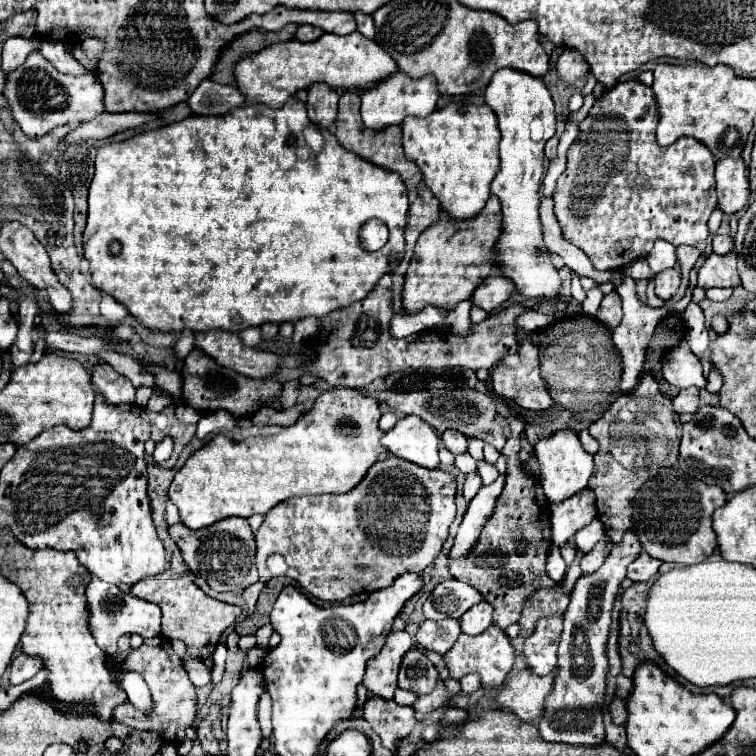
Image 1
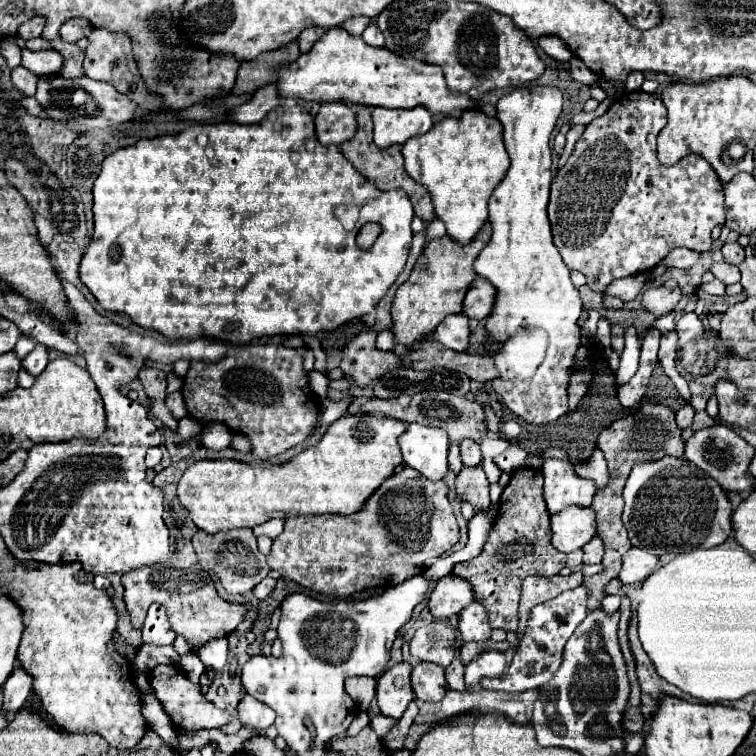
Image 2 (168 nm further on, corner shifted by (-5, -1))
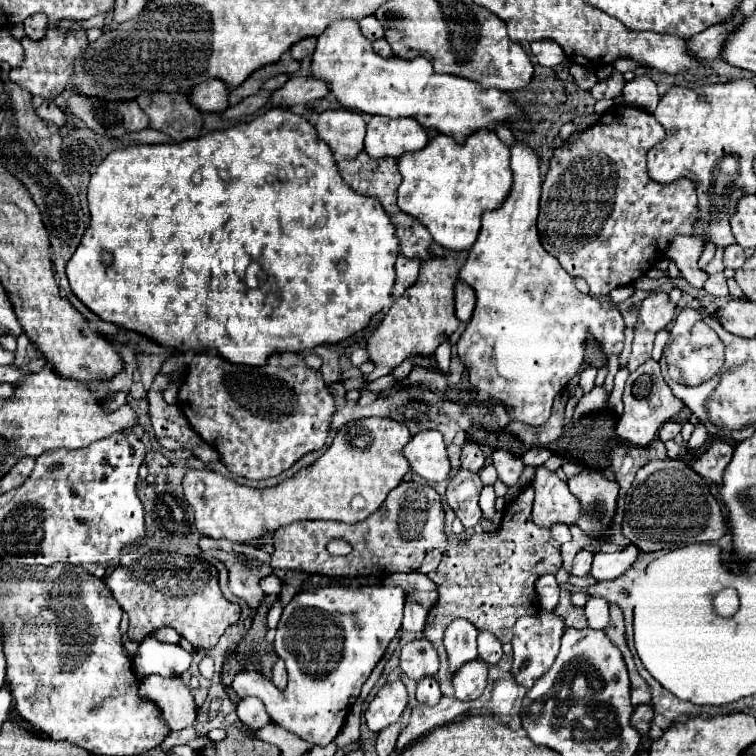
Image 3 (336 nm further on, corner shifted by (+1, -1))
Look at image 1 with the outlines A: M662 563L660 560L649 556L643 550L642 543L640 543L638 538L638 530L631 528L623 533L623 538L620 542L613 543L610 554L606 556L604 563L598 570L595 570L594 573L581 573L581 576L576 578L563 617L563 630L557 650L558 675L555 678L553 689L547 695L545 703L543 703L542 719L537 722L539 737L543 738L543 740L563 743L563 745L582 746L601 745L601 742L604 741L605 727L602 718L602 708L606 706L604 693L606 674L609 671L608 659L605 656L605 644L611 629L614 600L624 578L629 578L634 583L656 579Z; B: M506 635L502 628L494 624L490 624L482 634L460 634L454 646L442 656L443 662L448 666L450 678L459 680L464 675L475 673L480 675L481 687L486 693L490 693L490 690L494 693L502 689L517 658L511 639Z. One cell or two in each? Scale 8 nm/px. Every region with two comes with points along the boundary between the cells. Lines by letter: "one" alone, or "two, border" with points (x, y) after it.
A: two, border (642, 548), (641, 552), (626, 569), (627, 577)
B: one

